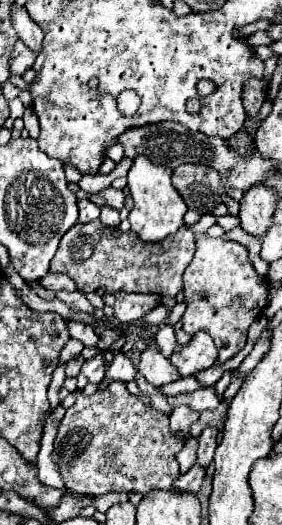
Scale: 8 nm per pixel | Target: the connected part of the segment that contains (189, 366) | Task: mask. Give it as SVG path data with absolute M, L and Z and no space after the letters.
M199 330L189 344L185 344L179 352L171 354L173 366L179 370L181 376L193 376L199 370L213 366L217 360L215 344L205 330Z

